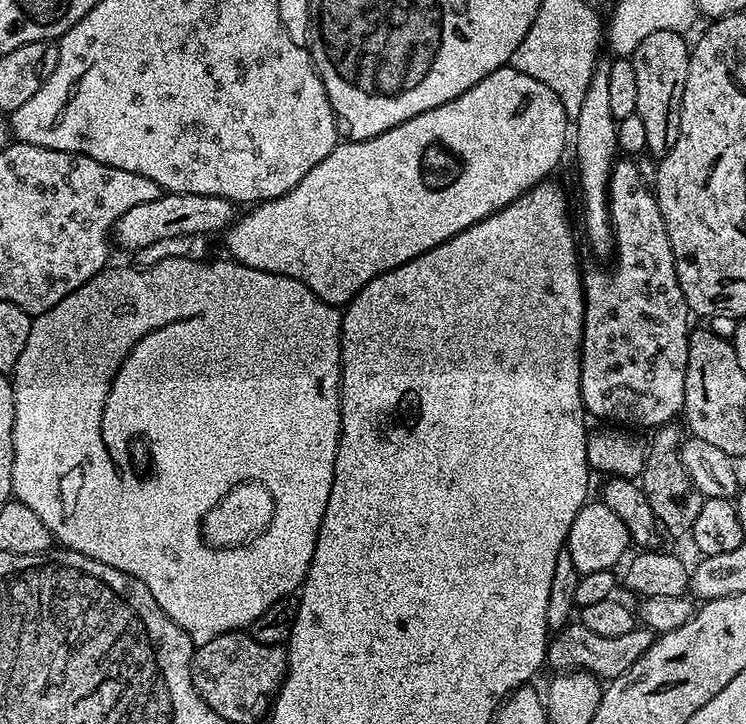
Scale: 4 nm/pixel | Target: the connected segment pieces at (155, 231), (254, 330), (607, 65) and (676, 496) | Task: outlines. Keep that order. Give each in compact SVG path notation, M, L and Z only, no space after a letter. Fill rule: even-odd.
M170 192L154 198L154 202L138 202L138 206L126 210L126 214L122 214L122 218L118 218L114 229L114 240L115 243L117 240L124 248L135 250L154 246L154 242L179 236L196 238L196 235L204 236L207 232L220 234L232 225L237 215L237 205L226 198L206 194Z
M191 255L170 257L153 268L109 267L62 298L58 306L33 319L30 338L26 338L26 350L22 350L22 358L18 358L16 369L10 374L14 394L12 494L42 518L57 545L98 562L112 560L112 552L108 552L112 540L108 540L108 536L113 534L160 538L159 608L192 639L193 645L199 646L210 642L210 638L218 638L218 634L247 629L262 610L293 595L304 583L314 558L322 514L326 514L326 502L330 502L330 486L334 482L334 458L340 437L342 312L339 307L315 296L294 278L254 270L245 264L237 264L231 258L212 260L209 264L192 259ZM96 388L110 388L102 410L102 435L114 457L114 468L86 468L86 454L90 450L82 444L82 416L86 416L86 398L90 398L88 394ZM303 400L304 408L299 408ZM159 432L176 432L176 436L159 436Z
M601 58L596 61L590 86L586 86L586 98L582 98L582 110L574 117L574 144L576 140L576 172L580 175L580 200L584 203L584 232L588 248L597 256L597 261L611 257L616 251L616 234L612 231L612 206L608 202L608 184L612 180L612 168L618 159L618 121L612 109L610 82L612 81L612 60Z
M673 422L664 424L651 433L652 441L647 441L642 487L649 499L650 509L656 515L656 523L672 536L687 537L694 526L694 518L698 518L698 510L702 510L705 497L690 482L690 474L686 474L686 466L682 466L680 445L686 436L681 425Z

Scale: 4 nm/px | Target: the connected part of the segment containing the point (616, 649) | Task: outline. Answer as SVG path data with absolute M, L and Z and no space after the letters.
M572 622L549 639L545 659L547 665L554 668L553 671L586 671L597 679L611 682L624 674L650 648L655 637L655 633L647 627L637 626L618 638L606 638L605 635L591 633L584 624Z

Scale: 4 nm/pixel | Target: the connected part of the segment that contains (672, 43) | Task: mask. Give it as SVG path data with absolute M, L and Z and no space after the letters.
M672 29L657 30L652 34L643 38L642 42L638 44L638 48L631 54L631 62L634 66L634 79L638 82L638 106L636 107L636 115L642 118L642 122L646 125L646 149L649 153L653 152L656 158L666 155L670 150L674 150L674 142L678 142L678 126L682 126L682 94L686 86L686 74L688 73L688 53L690 51L689 41L684 41L685 37L679 32Z

